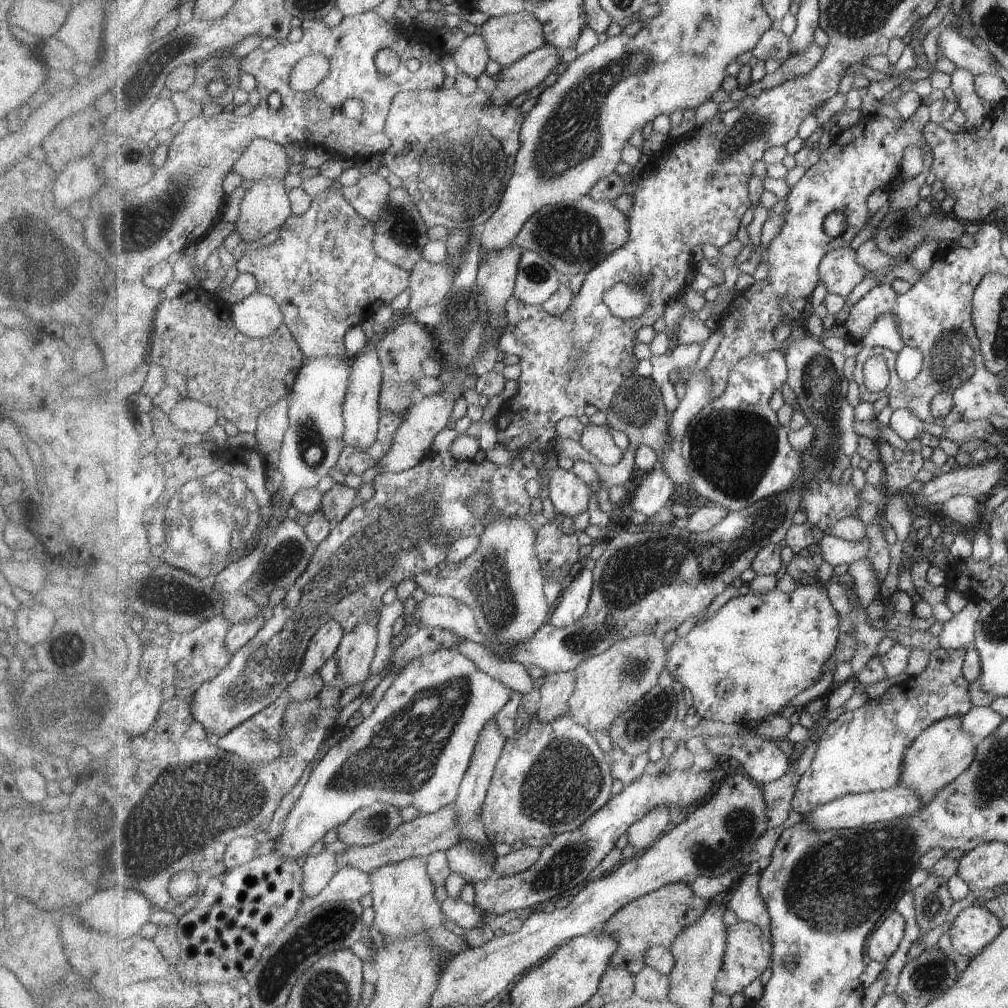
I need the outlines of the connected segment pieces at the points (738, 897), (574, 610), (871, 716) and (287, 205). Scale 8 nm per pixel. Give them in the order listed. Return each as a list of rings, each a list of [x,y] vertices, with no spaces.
[[[759,871],[745,874],[731,892],[731,900],[727,906],[739,918],[757,926],[767,928],[772,924],[772,919],[767,908],[767,902],[761,894],[761,877]]]
[[[576,570],[573,581],[554,605],[549,623],[555,628],[566,628],[578,622],[587,613],[594,589],[594,572]]]
[[[940,647],[930,654],[930,661],[925,669],[920,672],[919,676],[908,678],[906,681],[894,685],[881,696],[868,700],[864,705],[858,709],[852,711],[845,711],[842,715],[838,716],[835,721],[832,721],[827,727],[826,731],[820,736],[818,740],[818,747],[815,753],[815,757],[812,760],[810,767],[802,775],[799,784],[797,784],[797,792],[795,792],[795,798],[793,798],[793,811],[806,816],[811,814],[813,810],[819,809],[819,806],[827,805],[847,794],[860,794],[877,790],[888,790],[889,788],[896,788],[900,785],[901,774],[903,774],[903,762],[905,762],[905,754],[907,750],[914,745],[915,740],[929,728],[929,726],[935,725],[937,722],[944,720],[945,718],[952,718],[953,716],[965,717],[968,713],[971,713],[973,707],[973,700],[971,700],[971,682],[965,678],[963,674],[963,668],[966,664],[967,649],[945,649]]]
[[[260,178],[245,189],[239,204],[239,216],[233,223],[234,229],[246,243],[255,242],[255,240],[267,236],[275,228],[281,229],[292,214],[290,191],[285,190],[282,178]]]

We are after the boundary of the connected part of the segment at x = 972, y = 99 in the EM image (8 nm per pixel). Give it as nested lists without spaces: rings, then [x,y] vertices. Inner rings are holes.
[[[956,68],[952,73],[952,86],[950,87],[957,98],[960,108],[965,110],[967,120],[963,124],[967,132],[975,131],[985,122],[990,112],[985,110],[983,100],[979,97],[975,89],[975,74],[967,68]]]

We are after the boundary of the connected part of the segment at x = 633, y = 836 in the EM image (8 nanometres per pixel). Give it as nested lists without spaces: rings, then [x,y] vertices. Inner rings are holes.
[[[657,806],[645,818],[639,820],[628,832],[628,842],[633,844],[638,850],[649,849],[657,838],[665,835],[667,828],[671,825],[671,816],[669,816],[667,806]]]

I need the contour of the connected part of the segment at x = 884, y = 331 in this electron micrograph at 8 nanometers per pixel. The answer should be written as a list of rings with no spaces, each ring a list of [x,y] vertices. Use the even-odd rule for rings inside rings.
[[[885,314],[876,318],[869,332],[859,341],[864,348],[880,347],[897,354],[906,348],[895,314]]]

